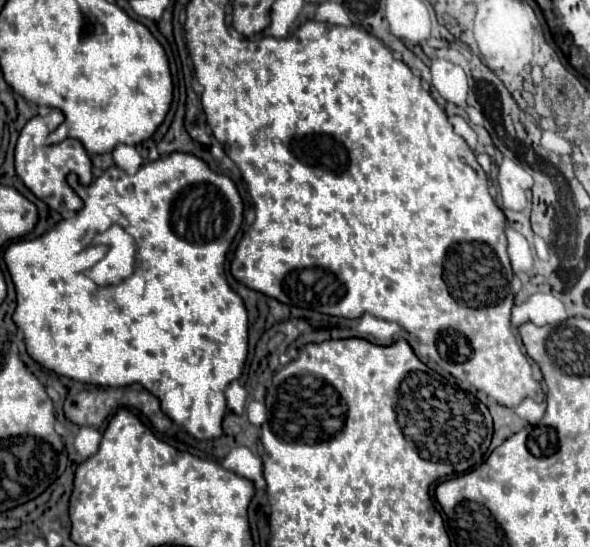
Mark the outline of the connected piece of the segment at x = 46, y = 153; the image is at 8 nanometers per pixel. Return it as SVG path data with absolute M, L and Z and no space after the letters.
M52 109L50 115L46 117L32 117L24 129L20 131L18 143L16 143L16 173L24 181L24 185L38 197L42 199L50 209L58 213L68 213L66 201L68 201L68 185L66 185L66 175L68 173L78 173L82 185L92 183L92 161L88 157L88 151L78 139L66 139L56 145L46 145L46 137L64 121L64 113L60 109Z

